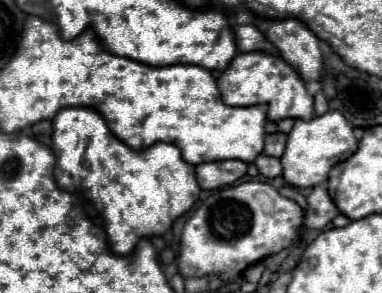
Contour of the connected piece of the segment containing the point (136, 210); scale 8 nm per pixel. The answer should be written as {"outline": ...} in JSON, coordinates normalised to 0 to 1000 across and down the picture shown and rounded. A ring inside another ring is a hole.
{"outline":[[[223,365],[160,372],[139,406],[139,522],[149,536],[144,563],[144,618],[154,604],[154,638],[191,659],[191,638],[212,652],[264,727],[275,754],[285,850],[301,870],[338,870],[364,816],[395,816],[427,802],[448,782],[453,754],[484,734],[521,672],[521,625],[510,611],[510,577],[490,549],[474,543],[469,509],[442,488],[411,488],[406,502],[385,502],[374,515],[348,515],[327,488],[317,488],[275,427],[270,399]]]}

